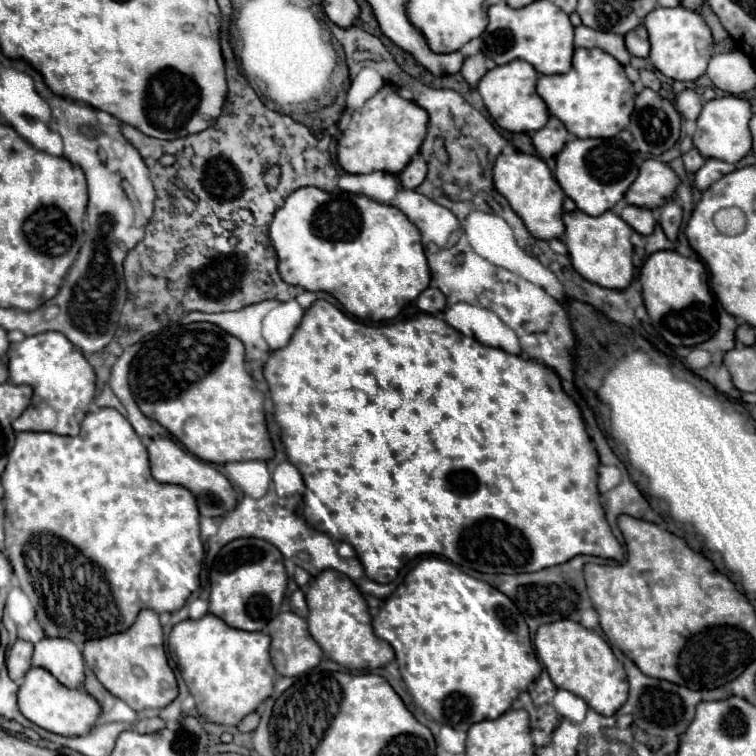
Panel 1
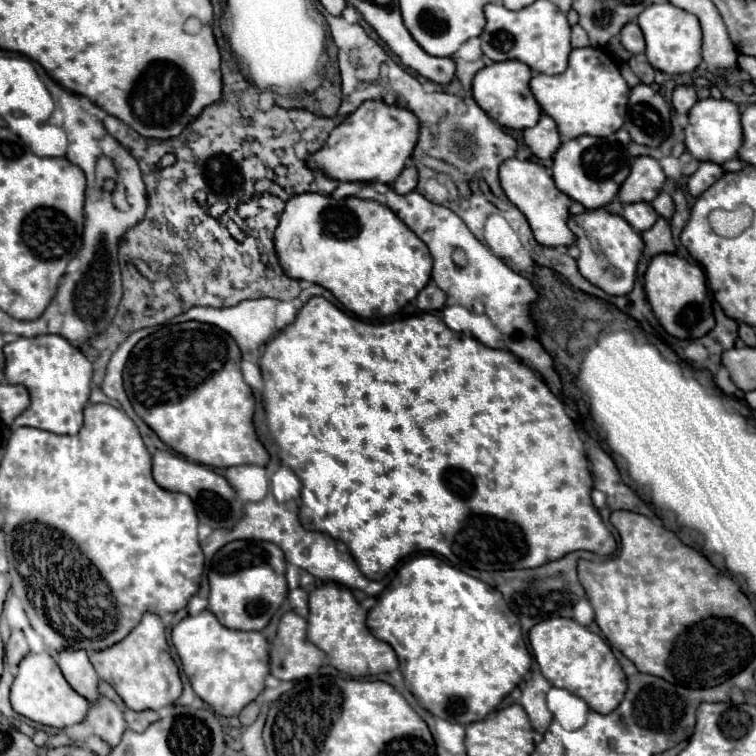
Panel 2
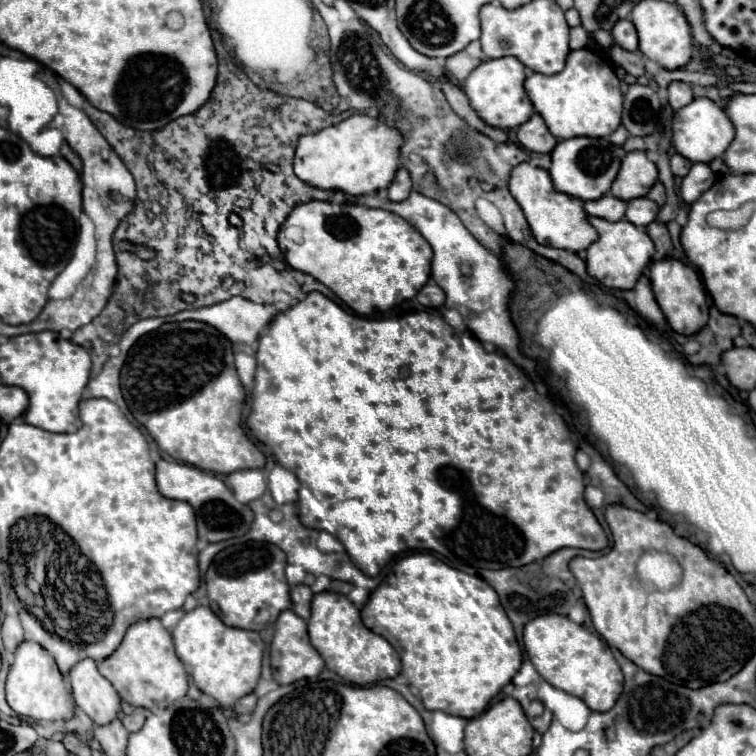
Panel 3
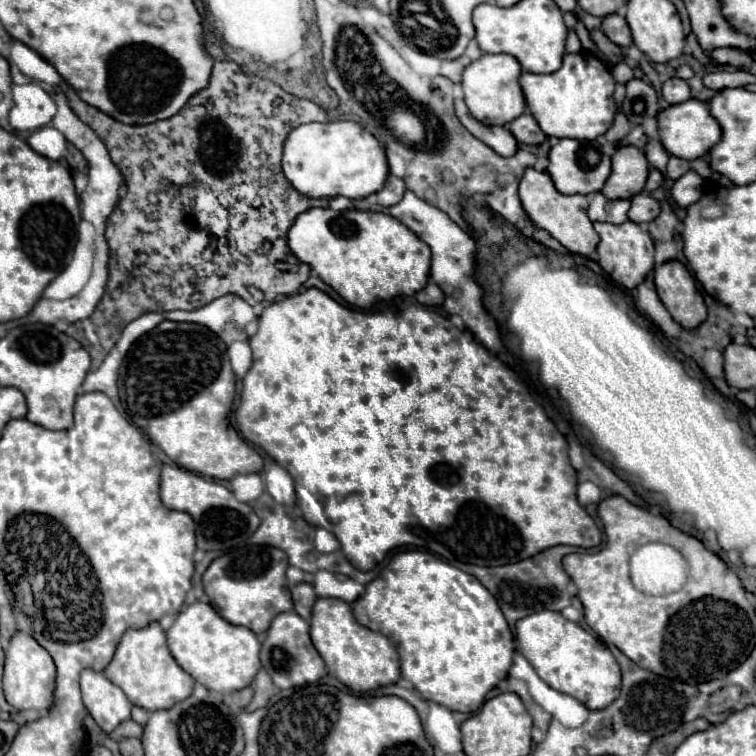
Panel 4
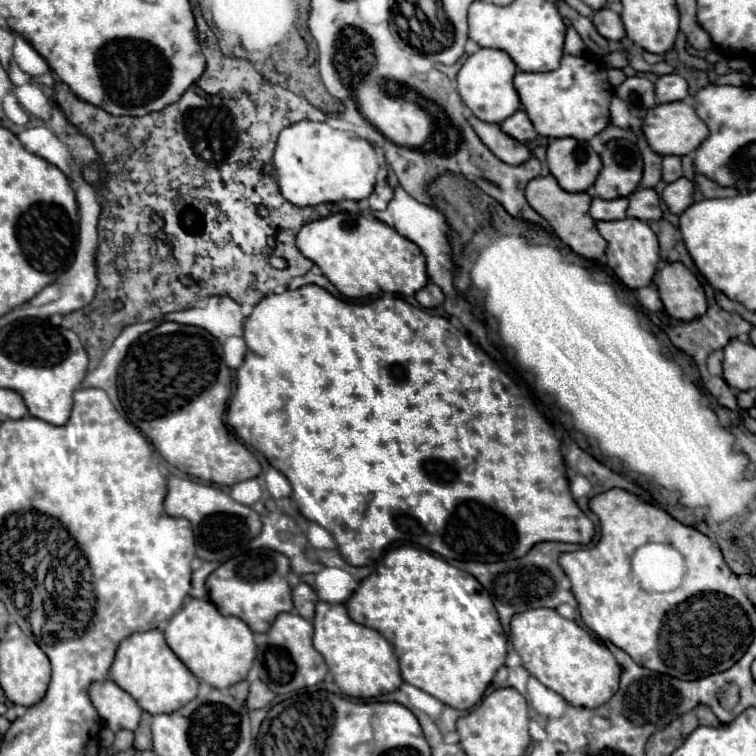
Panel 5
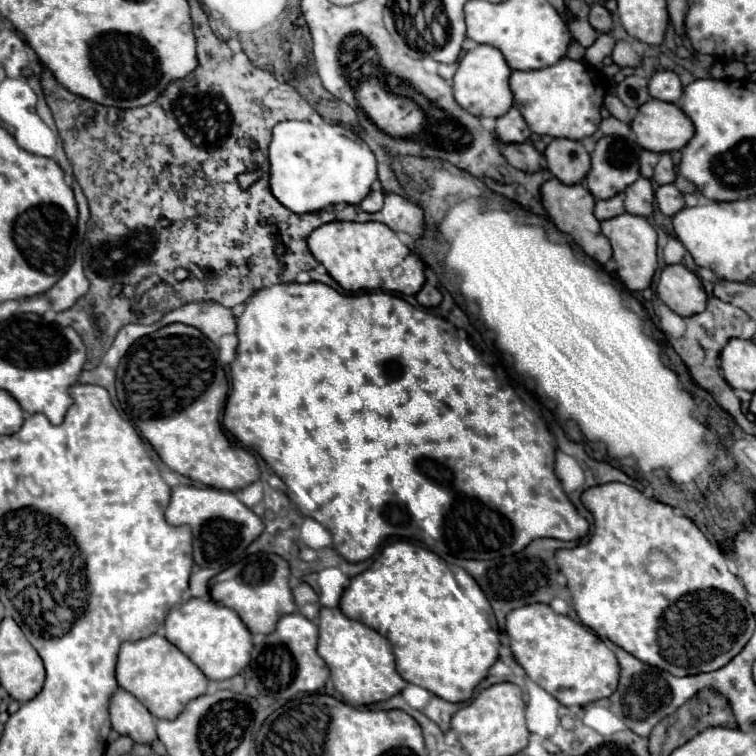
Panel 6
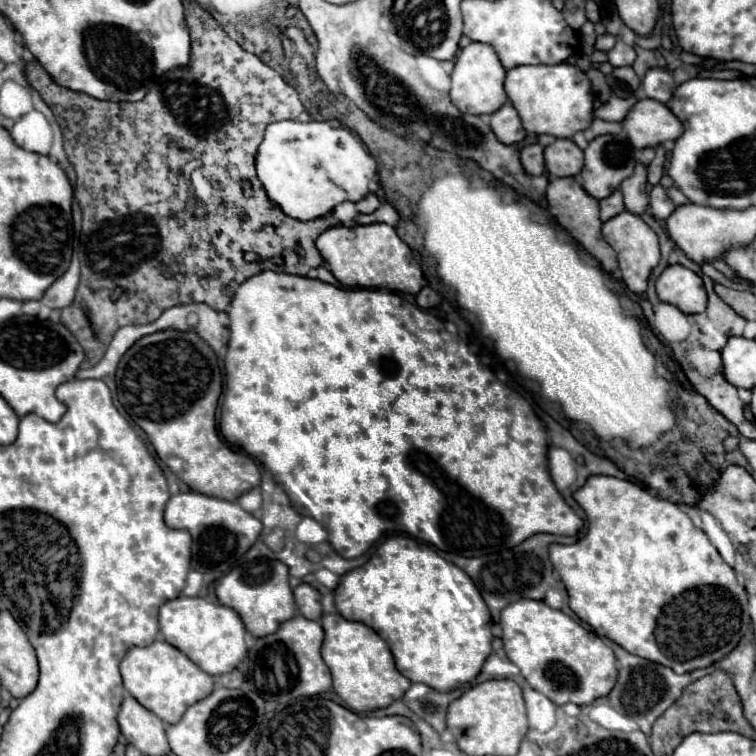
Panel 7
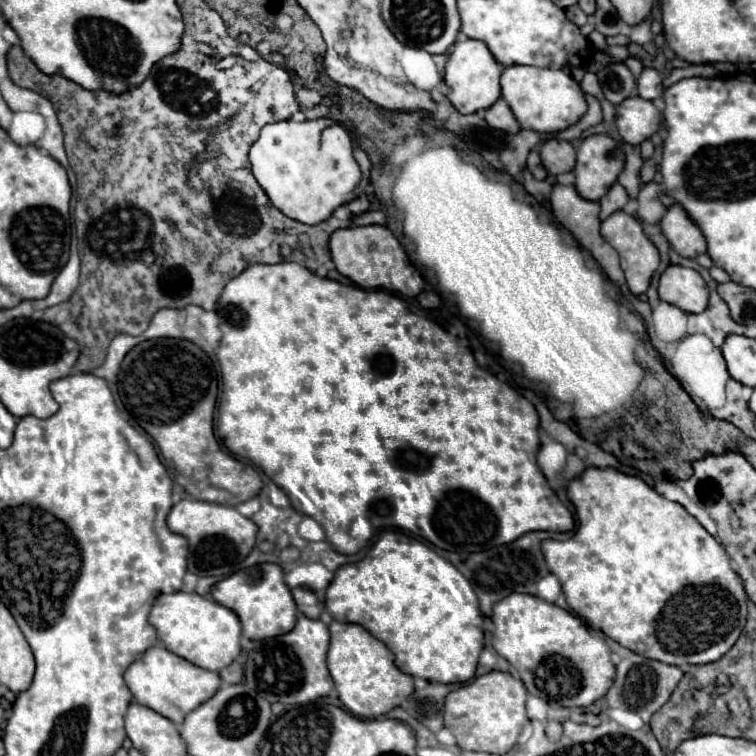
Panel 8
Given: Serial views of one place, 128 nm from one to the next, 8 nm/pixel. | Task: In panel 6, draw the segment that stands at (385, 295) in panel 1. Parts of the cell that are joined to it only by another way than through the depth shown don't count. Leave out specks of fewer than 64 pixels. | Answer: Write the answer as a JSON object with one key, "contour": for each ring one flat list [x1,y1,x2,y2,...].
{"contour":[[330,222,308,236,314,258,326,266,328,274,346,290,384,290,398,294,418,294,424,286,424,262,400,242,396,232,382,222]]}

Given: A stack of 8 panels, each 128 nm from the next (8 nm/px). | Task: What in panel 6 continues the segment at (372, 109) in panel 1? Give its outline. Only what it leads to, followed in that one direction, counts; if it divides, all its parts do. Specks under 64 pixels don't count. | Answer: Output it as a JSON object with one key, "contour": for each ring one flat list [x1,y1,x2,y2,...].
{"contour":[[288,120,276,124,268,146,268,160,270,190,276,200,294,214,320,212,334,204,358,204,368,196,376,180,376,158,368,144,332,122,316,126]]}

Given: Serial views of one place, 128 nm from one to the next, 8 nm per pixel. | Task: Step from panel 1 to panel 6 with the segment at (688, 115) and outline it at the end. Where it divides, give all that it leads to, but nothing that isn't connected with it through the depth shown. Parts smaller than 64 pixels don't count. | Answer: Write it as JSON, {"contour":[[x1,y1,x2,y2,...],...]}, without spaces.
{"contour":[[658,70,648,82,648,92,656,100,664,102,678,102,682,96,682,84,676,72,670,70]]}

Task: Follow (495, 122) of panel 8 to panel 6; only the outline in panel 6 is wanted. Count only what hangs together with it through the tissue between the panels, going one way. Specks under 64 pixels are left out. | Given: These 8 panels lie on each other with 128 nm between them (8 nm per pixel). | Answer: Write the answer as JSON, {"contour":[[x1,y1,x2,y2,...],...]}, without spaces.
{"contour":[[512,106,504,116,496,118,496,136,504,144,522,144,530,138,530,128,522,120,522,114]]}

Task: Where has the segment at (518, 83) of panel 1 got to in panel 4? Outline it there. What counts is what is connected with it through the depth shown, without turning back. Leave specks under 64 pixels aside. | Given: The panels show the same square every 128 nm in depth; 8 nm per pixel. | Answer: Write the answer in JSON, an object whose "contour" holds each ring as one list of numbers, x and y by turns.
{"contour":[[482,54,478,60,470,62,462,72,464,100,470,114,488,126,504,126,510,120,518,118,526,110,518,78,520,78,520,64,510,54]]}

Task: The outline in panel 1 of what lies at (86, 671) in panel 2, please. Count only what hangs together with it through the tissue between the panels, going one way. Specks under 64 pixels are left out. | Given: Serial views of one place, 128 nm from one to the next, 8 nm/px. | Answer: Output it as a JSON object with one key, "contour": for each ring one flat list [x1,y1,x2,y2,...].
{"contour":[[44,638,34,646,34,666,46,668,58,682,68,688,84,686,84,658,80,646,64,638]]}

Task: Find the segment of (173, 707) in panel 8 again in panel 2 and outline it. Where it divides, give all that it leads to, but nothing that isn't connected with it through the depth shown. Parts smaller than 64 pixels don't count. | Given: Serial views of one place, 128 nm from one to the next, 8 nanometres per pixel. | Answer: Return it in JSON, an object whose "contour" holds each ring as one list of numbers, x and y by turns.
{"contour":[[146,612,138,626,118,644,90,652,90,662,98,676,108,682,130,710,160,710,174,704,182,694,182,680,178,666,170,654,166,630,160,616]]}

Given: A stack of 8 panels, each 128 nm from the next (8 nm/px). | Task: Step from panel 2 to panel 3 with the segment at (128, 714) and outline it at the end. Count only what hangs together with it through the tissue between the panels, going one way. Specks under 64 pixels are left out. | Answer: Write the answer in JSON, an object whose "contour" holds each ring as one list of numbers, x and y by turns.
{"contour":[[134,710,130,716,120,716,120,720,128,732,138,732,142,728,146,716,144,716,144,710]]}

